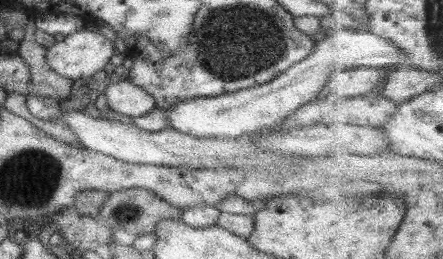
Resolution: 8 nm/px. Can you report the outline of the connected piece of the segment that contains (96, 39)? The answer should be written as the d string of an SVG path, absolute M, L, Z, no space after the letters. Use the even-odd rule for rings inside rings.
M82 29L48 48L46 61L52 71L72 80L90 78L116 54L112 34Z

